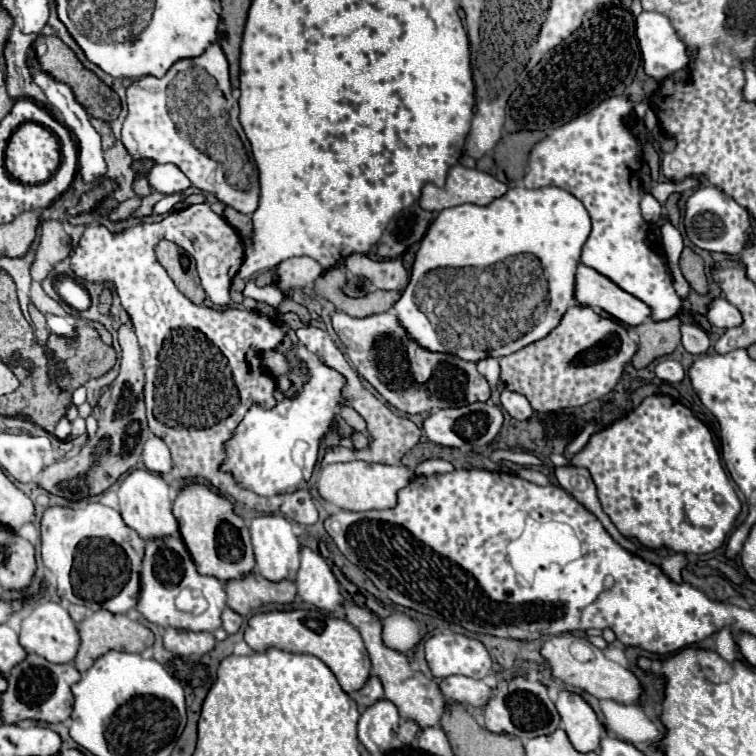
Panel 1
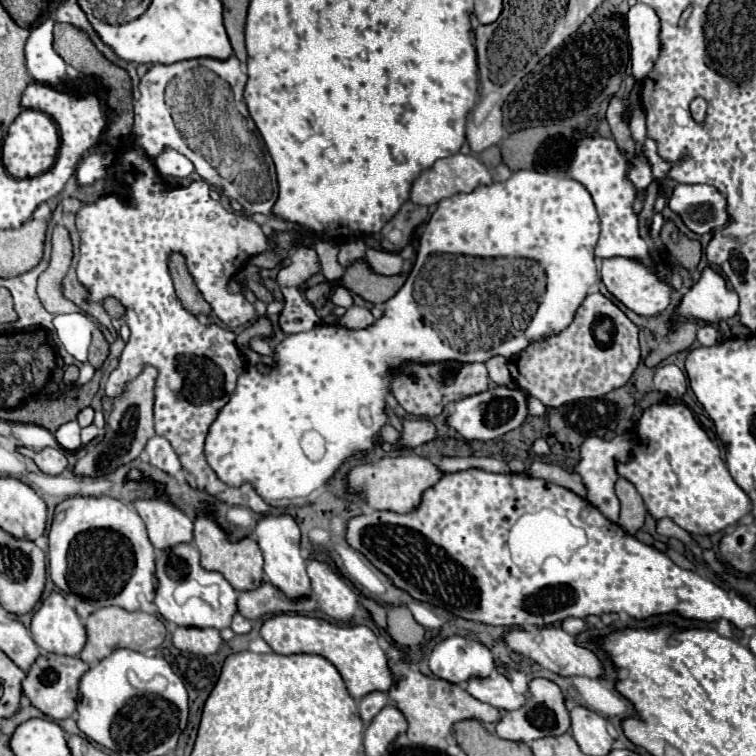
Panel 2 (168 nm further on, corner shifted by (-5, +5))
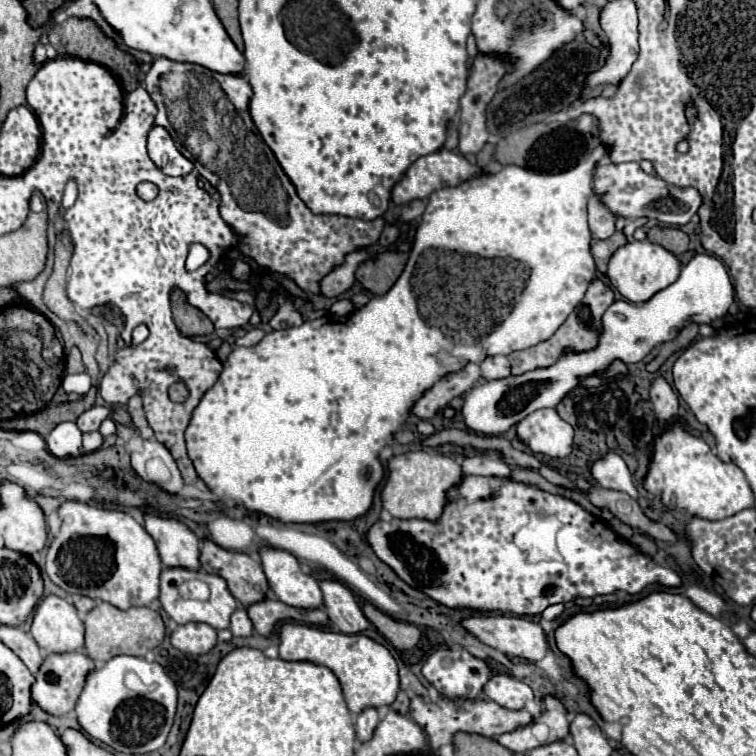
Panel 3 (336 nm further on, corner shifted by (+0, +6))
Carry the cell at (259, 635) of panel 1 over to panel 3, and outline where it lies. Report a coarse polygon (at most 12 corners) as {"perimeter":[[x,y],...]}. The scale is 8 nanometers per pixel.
{"perimeter":[[284,624],[280,658],[330,668],[352,714],[392,706],[396,660],[364,634]]}

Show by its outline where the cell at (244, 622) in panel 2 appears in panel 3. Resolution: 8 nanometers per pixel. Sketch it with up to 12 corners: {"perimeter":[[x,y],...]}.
{"perimeter":[[244,608],[230,618],[234,636],[250,636],[252,622]]}

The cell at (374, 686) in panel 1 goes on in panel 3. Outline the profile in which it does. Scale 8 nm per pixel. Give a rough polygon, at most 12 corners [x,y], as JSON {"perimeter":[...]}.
{"perimeter":[[366,708],[356,720],[356,738],[370,740],[378,726],[378,712]]}

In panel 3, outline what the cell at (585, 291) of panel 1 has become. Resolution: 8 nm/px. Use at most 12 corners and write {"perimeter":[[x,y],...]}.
{"perimeter":[[648,240],[620,246],[610,284],[646,302],[680,274],[678,256]]}

